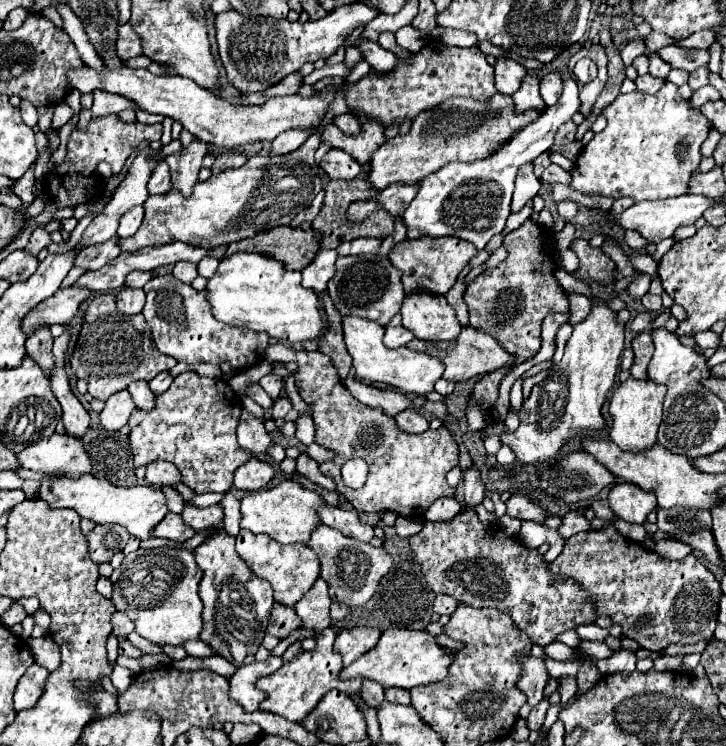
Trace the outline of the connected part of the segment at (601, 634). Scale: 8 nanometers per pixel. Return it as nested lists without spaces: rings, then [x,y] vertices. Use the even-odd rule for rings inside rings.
[[[596,624],[580,626],[580,628],[576,628],[576,632],[578,632],[578,636],[584,638],[584,640],[600,640],[600,642],[602,642],[602,640],[608,636],[608,630],[600,628],[600,626],[596,626]]]

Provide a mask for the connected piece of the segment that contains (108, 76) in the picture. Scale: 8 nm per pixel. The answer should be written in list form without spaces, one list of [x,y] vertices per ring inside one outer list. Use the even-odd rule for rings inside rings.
[[[90,66],[76,68],[76,72],[68,72],[68,82],[78,92],[94,92],[106,90],[112,94],[120,94],[132,100],[140,110],[170,116],[172,120],[180,122],[184,130],[198,136],[200,140],[214,144],[222,150],[234,150],[238,146],[268,140],[272,142],[278,134],[290,128],[310,128],[318,126],[326,116],[328,106],[334,100],[336,88],[322,90],[318,96],[302,98],[302,96],[282,96],[270,98],[262,106],[234,106],[224,98],[218,98],[210,90],[200,88],[194,80],[182,76],[154,76],[148,70],[132,70],[128,66],[120,70],[104,68],[102,72],[92,70]]]

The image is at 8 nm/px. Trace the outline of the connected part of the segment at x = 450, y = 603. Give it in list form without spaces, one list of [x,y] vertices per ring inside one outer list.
[[[440,594],[436,596],[436,602],[434,602],[434,612],[438,614],[452,614],[454,608],[458,606],[458,602],[452,598],[452,596],[446,596],[446,594]]]

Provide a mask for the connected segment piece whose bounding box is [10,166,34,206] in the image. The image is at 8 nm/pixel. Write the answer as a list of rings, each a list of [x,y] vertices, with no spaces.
[[[32,166],[20,180],[16,180],[16,182],[10,186],[10,190],[24,200],[24,206],[30,206],[30,204],[34,202],[32,186],[34,186],[34,166]]]

